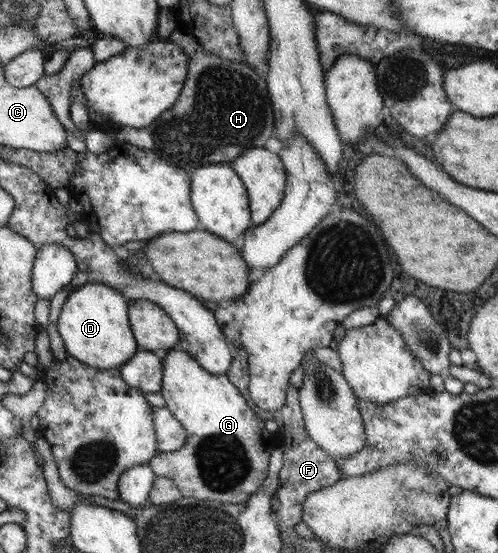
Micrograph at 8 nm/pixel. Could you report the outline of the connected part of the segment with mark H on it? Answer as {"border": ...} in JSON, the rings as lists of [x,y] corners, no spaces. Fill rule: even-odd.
{"border":[[[180,28],[174,29],[168,39],[178,44],[186,51],[187,56],[190,56],[187,80],[183,84],[178,102],[174,107],[164,111],[146,130],[121,127],[115,133],[115,137],[128,144],[134,144],[138,148],[144,149],[149,146],[164,160],[170,160],[188,172],[207,164],[231,163],[248,149],[272,146],[276,129],[273,108],[270,108],[271,103],[268,104],[268,92],[266,92],[264,78],[260,78],[249,64],[224,60],[206,52],[195,36],[184,33]]]}

